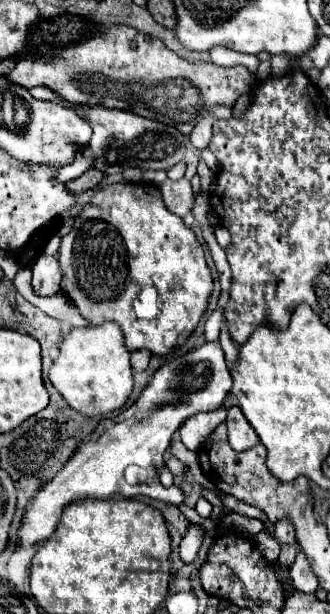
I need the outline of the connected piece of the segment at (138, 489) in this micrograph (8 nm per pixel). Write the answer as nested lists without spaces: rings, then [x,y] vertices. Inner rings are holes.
[[[220,341],[204,343],[204,345],[196,347],[194,351],[166,363],[162,369],[158,369],[154,373],[152,381],[142,391],[138,401],[132,407],[124,409],[120,415],[116,415],[112,419],[104,419],[96,427],[96,431],[90,435],[90,439],[78,447],[78,451],[64,465],[64,469],[38,491],[38,495],[26,509],[26,521],[18,531],[20,545],[38,543],[42,539],[48,539],[54,533],[56,525],[60,523],[64,507],[68,507],[70,503],[76,503],[76,501],[84,501],[84,499],[134,499],[138,495],[144,495],[144,497],[158,499],[168,505],[176,505],[176,507],[184,505],[186,495],[182,493],[182,489],[164,487],[158,479],[156,469],[164,467],[164,451],[168,449],[170,439],[172,439],[174,431],[182,425],[182,421],[186,421],[190,415],[196,415],[198,411],[218,409],[222,405],[222,401],[226,399],[226,395],[230,393],[230,389],[232,389],[232,377],[226,367],[226,361],[224,361],[224,351],[220,347]]]

